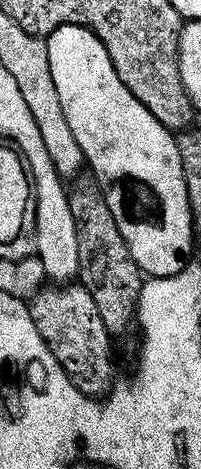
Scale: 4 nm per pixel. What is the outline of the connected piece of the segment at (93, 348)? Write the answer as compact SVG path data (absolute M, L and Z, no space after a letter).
M71 281L66 285L44 286L31 296L29 306L37 333L41 333L43 342L51 348L53 357L57 357L61 369L65 369L75 387L92 397L106 396L113 383L111 374L115 371L115 363L111 360L113 336L105 329L105 321L101 321L93 297L89 297L78 282Z

